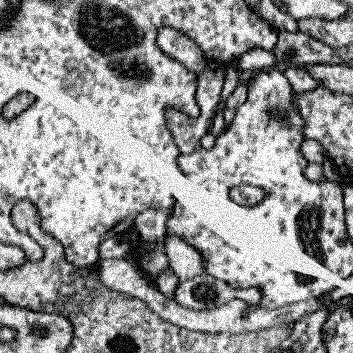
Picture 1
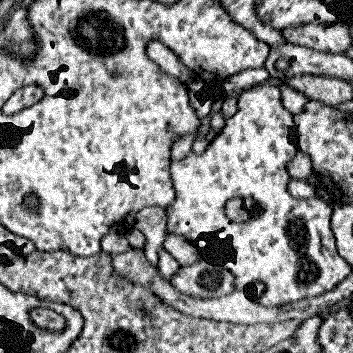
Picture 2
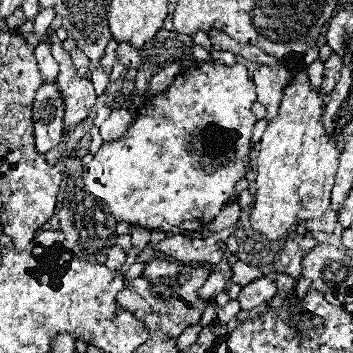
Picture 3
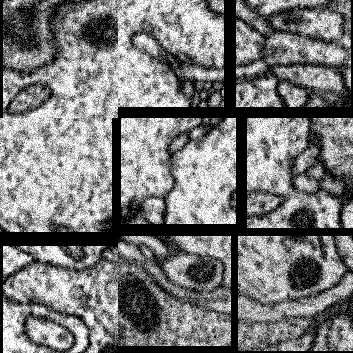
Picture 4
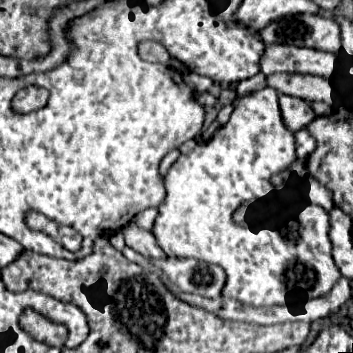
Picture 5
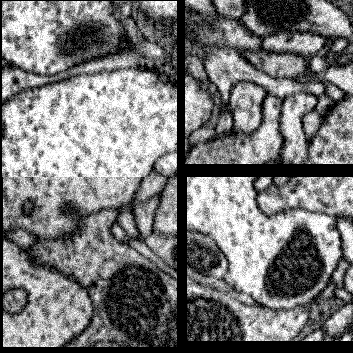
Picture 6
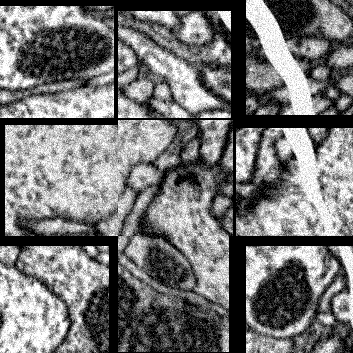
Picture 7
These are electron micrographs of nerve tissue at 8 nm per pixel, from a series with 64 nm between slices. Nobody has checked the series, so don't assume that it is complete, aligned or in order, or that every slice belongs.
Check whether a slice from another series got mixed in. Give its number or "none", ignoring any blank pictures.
3

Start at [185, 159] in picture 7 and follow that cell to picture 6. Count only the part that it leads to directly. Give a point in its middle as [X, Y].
[226, 123]

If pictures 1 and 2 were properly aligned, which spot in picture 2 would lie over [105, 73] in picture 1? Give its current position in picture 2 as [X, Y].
[100, 80]

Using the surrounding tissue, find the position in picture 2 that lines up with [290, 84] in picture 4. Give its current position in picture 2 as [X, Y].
[292, 95]

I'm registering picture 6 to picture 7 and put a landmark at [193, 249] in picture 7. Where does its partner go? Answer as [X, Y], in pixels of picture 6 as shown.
[227, 232]

